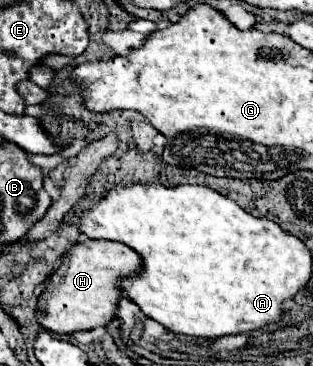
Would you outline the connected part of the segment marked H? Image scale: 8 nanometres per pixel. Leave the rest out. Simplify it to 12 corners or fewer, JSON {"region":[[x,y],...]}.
{"region":[[117,241],[75,245],[39,297],[59,335],[107,327],[117,277],[141,257]]}

